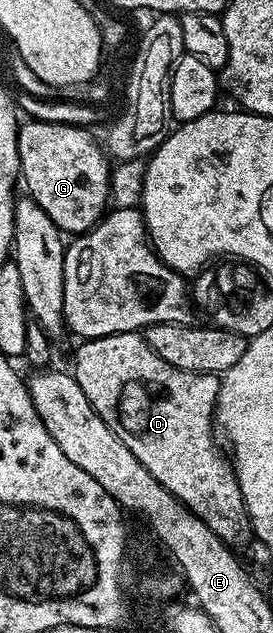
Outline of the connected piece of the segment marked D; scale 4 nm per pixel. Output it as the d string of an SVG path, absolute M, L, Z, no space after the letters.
M140 332L89 338L79 345L76 350L75 380L82 392L86 392L86 400L90 400L94 412L102 416L118 440L122 440L122 444L138 456L150 476L154 476L179 502L183 502L185 508L194 512L194 516L201 518L214 536L233 548L244 546L248 541L251 543L254 538L252 522L248 518L242 488L236 479L236 467L216 443L214 419L216 401L220 396L220 378L214 374L186 372L182 368L174 368L174 364L166 364L166 360L154 352Z

